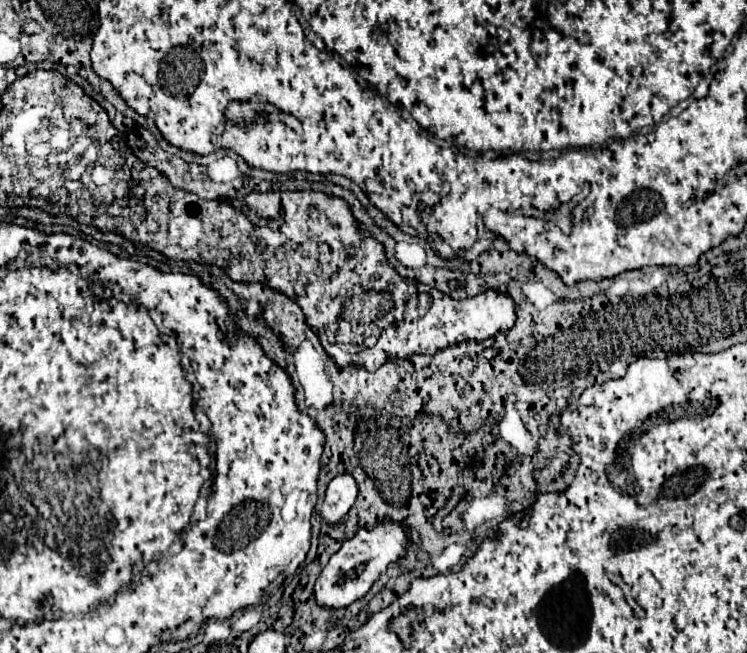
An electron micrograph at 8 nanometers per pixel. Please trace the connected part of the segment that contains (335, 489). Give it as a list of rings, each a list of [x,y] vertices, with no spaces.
[[[351,472],[337,474],[329,482],[327,492],[325,492],[325,500],[323,500],[323,506],[321,506],[323,520],[329,522],[329,524],[339,522],[349,512],[349,508],[353,506],[357,492],[359,490],[357,490],[357,484],[355,484],[355,478],[353,478]]]

